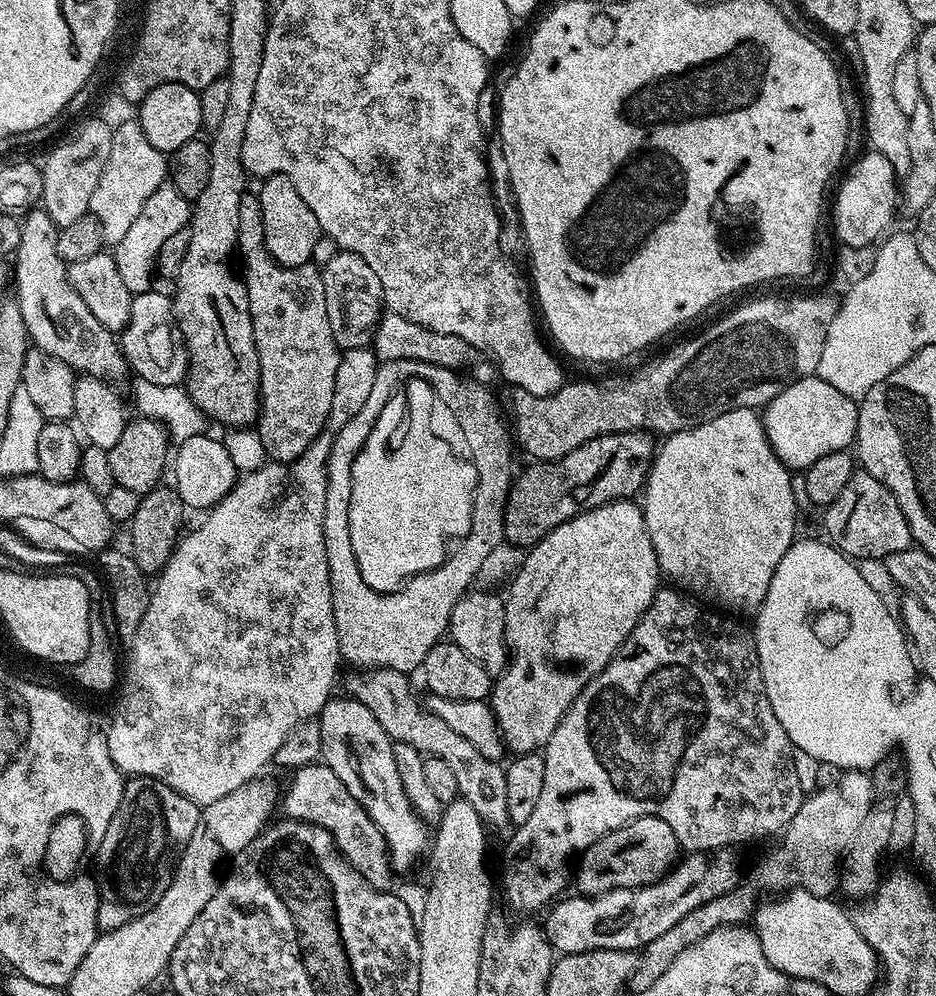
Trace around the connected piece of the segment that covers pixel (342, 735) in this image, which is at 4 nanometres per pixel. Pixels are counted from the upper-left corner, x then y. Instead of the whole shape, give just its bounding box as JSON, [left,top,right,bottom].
[318,698,430,873]

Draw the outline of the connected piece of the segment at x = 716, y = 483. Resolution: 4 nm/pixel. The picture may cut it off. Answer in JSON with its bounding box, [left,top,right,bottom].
[642,408,798,614]

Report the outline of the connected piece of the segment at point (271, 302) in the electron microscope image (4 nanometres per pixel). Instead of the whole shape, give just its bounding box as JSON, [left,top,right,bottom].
[236,194,342,464]

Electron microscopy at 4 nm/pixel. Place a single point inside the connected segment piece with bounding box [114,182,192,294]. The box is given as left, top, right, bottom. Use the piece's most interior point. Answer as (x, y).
(167, 212)

